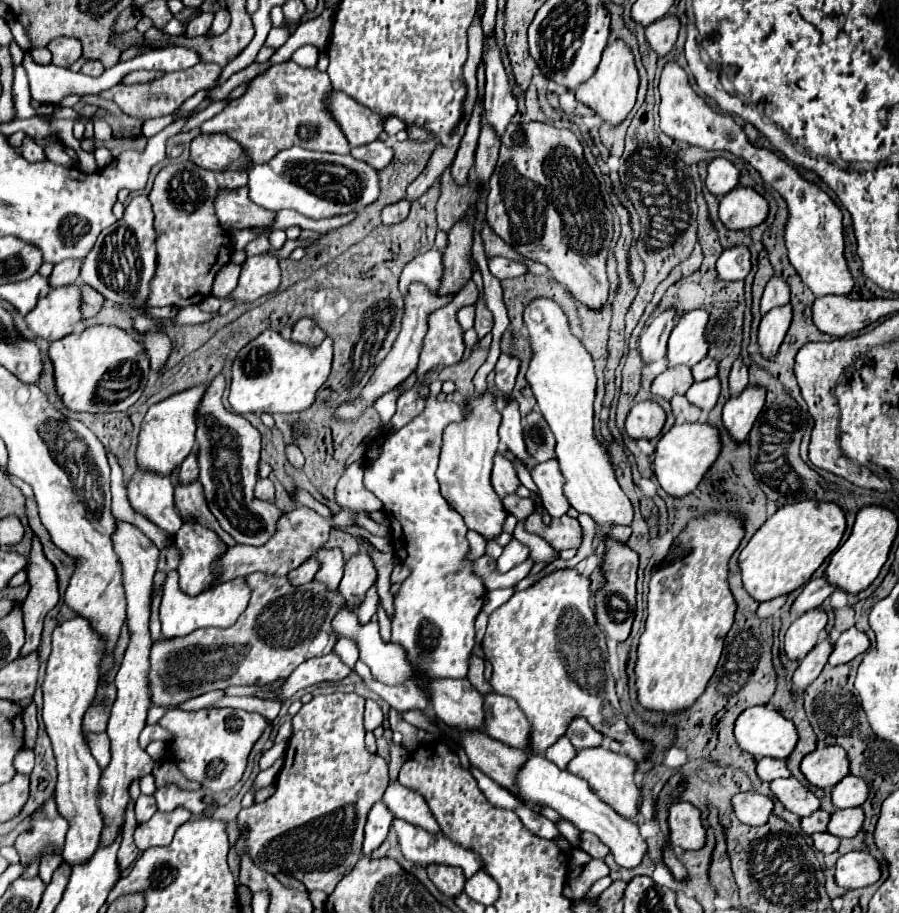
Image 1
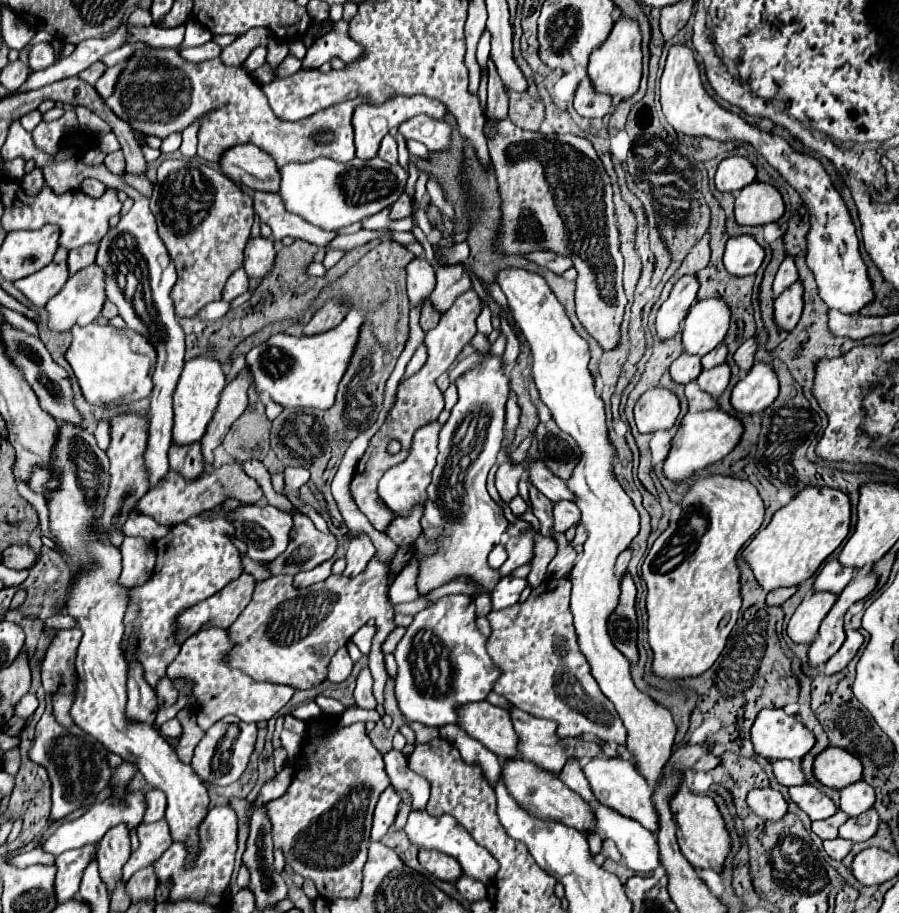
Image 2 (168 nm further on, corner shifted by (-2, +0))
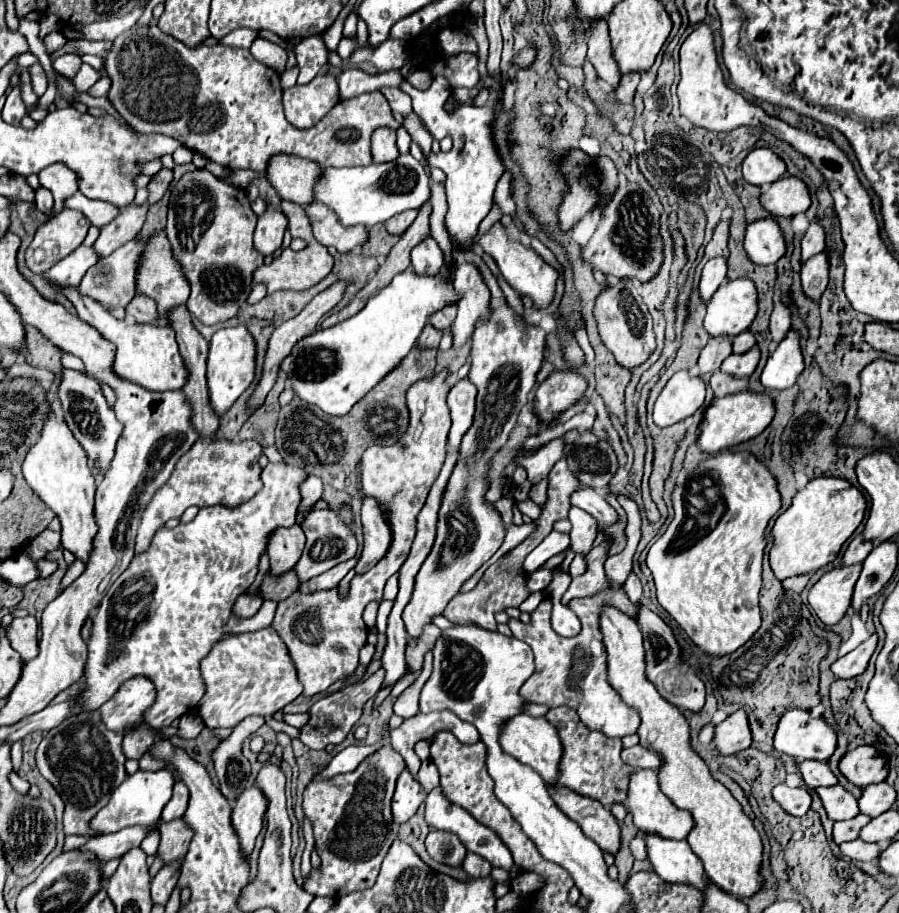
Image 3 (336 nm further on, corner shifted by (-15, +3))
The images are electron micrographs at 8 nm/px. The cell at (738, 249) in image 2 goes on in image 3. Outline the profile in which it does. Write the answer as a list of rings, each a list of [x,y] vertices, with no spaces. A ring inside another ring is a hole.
[[[771,216],[747,224],[745,250],[755,264],[775,264],[787,252],[779,224]]]

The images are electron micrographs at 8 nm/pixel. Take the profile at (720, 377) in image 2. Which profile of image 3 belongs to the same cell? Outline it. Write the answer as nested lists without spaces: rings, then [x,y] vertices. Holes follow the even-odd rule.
[[[753,346],[743,354],[731,354],[729,358],[725,358],[725,362],[721,364],[721,370],[731,376],[743,378],[753,374],[753,370],[757,368],[757,362],[759,362],[759,348]]]

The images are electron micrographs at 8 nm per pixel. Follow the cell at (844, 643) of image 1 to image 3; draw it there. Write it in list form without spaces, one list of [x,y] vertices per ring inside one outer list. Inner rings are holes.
[[[873,634],[867,642],[859,644],[853,652],[837,658],[831,664],[831,672],[835,674],[835,678],[841,678],[841,680],[849,680],[863,674],[867,670],[869,658],[875,652],[875,648],[877,648],[877,634]]]

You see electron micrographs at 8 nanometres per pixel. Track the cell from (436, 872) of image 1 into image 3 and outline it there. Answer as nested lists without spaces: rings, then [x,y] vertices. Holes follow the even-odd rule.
[[[431,830],[425,838],[425,846],[433,860],[443,862],[447,866],[461,866],[465,854],[467,854],[467,848],[459,842],[459,838],[455,838],[455,834],[451,834],[451,832],[443,832],[443,830]]]

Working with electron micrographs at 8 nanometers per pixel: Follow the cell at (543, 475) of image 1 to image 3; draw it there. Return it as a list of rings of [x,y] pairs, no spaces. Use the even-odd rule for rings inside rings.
[[[571,506],[571,510],[569,510],[569,520],[573,524],[573,530],[569,534],[571,548],[575,554],[587,556],[589,550],[593,548],[593,540],[597,536],[597,524],[585,510],[575,508],[575,506]]]

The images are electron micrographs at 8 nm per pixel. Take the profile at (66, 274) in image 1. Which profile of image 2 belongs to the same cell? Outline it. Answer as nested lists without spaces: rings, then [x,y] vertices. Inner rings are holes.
[[[84,245],[80,249],[70,251],[70,255],[68,255],[68,271],[70,271],[70,275],[74,275],[80,269],[84,269],[86,265],[94,263],[96,249],[98,249],[98,245]]]

